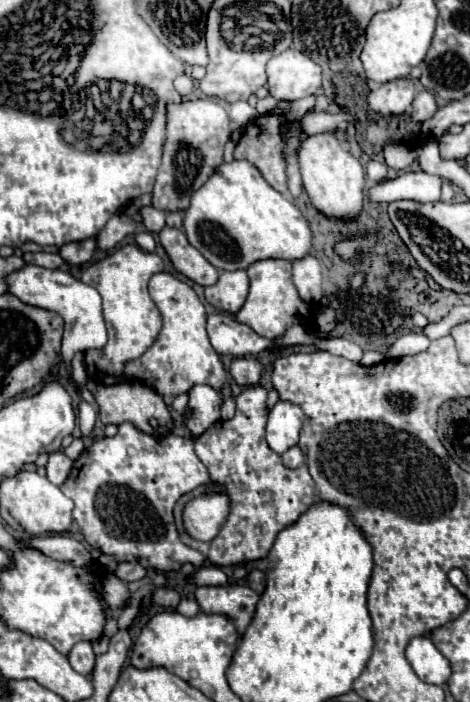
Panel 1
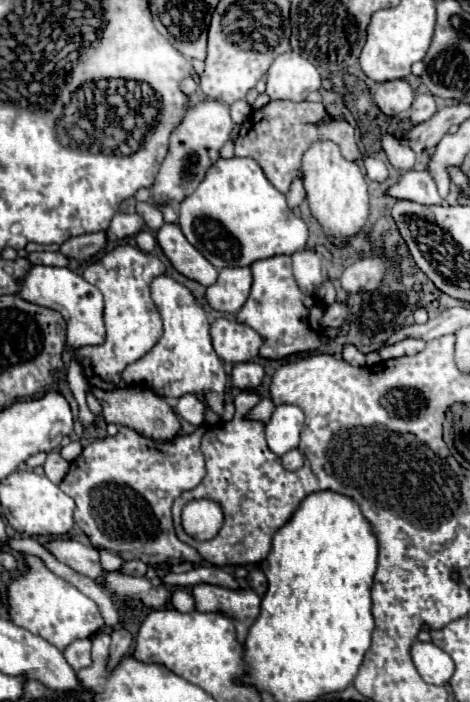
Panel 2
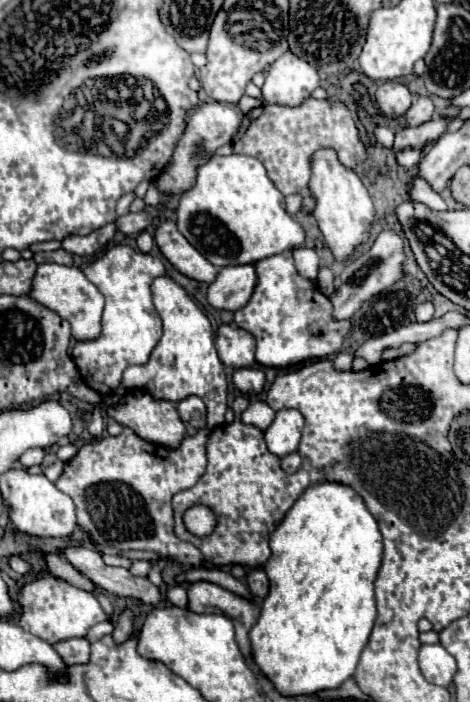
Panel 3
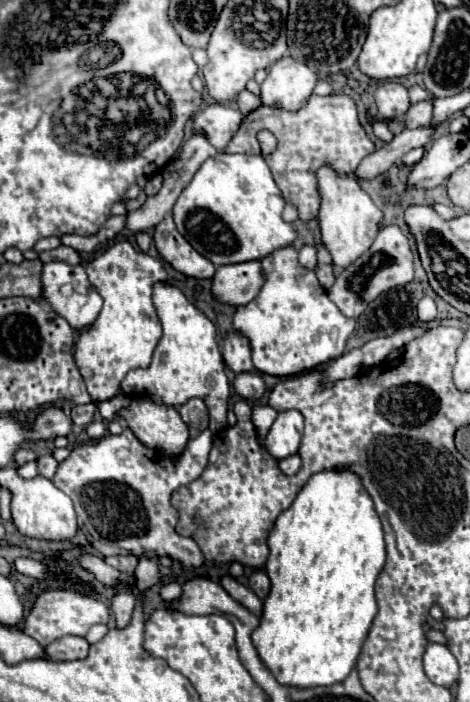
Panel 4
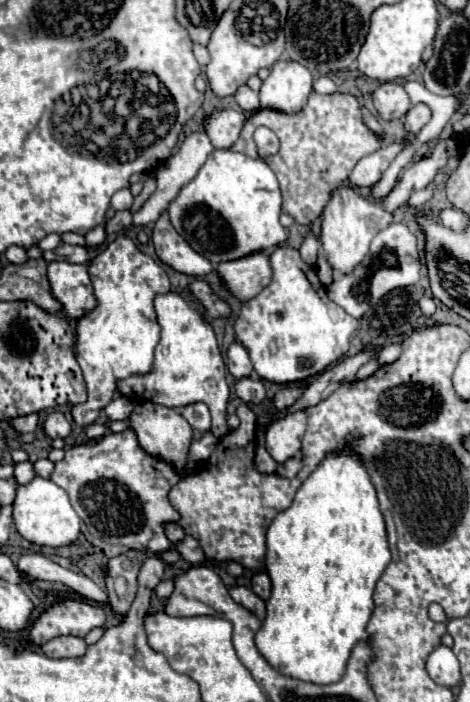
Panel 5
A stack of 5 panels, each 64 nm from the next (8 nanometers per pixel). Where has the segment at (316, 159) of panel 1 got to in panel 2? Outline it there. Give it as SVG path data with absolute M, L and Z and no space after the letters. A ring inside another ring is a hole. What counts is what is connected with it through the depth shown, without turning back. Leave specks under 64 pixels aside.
M316 140L302 156L302 180L310 210L332 242L344 242L358 234L368 220L366 178L356 162L342 156L338 144L330 140Z

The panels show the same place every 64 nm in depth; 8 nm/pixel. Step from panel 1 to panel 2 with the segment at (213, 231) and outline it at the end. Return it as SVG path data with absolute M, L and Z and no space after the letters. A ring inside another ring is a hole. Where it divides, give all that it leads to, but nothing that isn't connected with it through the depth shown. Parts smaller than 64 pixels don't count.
M220 158L204 176L202 184L196 188L184 204L180 204L180 228L186 240L216 268L234 268L234 266L250 266L256 260L272 258L272 256L292 256L306 248L308 242L308 226L300 218L296 210L292 210L282 192L278 192L262 168L252 158Z

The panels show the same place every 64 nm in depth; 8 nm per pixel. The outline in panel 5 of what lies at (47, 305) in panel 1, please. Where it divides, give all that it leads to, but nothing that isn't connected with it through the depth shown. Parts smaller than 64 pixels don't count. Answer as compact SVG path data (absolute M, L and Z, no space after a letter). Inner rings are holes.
M50 262L48 282L50 282L52 296L62 304L62 312L70 320L80 320L98 306L84 264Z

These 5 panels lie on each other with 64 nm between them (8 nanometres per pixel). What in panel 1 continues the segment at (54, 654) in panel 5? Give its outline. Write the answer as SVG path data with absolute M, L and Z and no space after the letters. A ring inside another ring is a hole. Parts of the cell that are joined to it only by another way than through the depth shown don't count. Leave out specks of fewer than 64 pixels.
M88 642L76 644L76 648L72 648L72 652L68 654L68 660L70 660L70 666L76 672L80 672L84 676L90 676L92 668L96 664L96 654L92 650L92 644L88 644Z

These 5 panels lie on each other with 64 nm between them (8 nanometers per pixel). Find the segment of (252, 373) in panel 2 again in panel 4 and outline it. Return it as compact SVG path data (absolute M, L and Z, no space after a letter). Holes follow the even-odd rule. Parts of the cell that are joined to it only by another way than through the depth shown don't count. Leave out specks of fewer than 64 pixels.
M240 372L234 378L234 390L244 400L258 400L258 398L262 398L266 386L264 386L264 380L258 372Z

